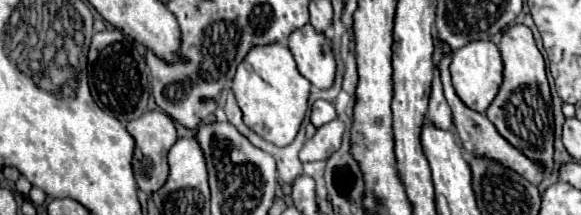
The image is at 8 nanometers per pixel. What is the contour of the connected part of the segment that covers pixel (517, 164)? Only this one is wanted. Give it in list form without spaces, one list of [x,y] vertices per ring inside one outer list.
[[[434,41],[434,45],[436,45],[436,49],[434,49],[434,61],[440,65],[440,69],[442,69],[442,83],[444,83],[444,95],[446,95],[446,101],[448,101],[448,105],[450,105],[450,109],[452,109],[452,115],[454,115],[454,127],[456,127],[456,133],[458,133],[458,139],[460,139],[460,143],[462,143],[462,147],[464,147],[464,151],[466,151],[466,155],[468,157],[484,157],[484,159],[490,159],[490,161],[496,161],[498,165],[502,165],[502,167],[506,167],[506,169],[512,169],[512,171],[516,171],[518,175],[522,175],[528,183],[532,183],[532,185],[540,185],[542,183],[542,179],[544,179],[544,175],[546,175],[546,167],[540,163],[540,161],[536,161],[536,159],[530,159],[530,157],[526,157],[520,149],[516,149],[514,145],[510,145],[498,131],[496,131],[496,127],[490,123],[490,119],[486,117],[486,115],[482,115],[482,113],[478,113],[478,111],[472,111],[472,109],[468,109],[460,99],[458,99],[458,95],[452,91],[452,83],[450,83],[450,73],[448,73],[448,63],[450,63],[450,55],[448,55],[448,47],[444,47],[440,41]]]

